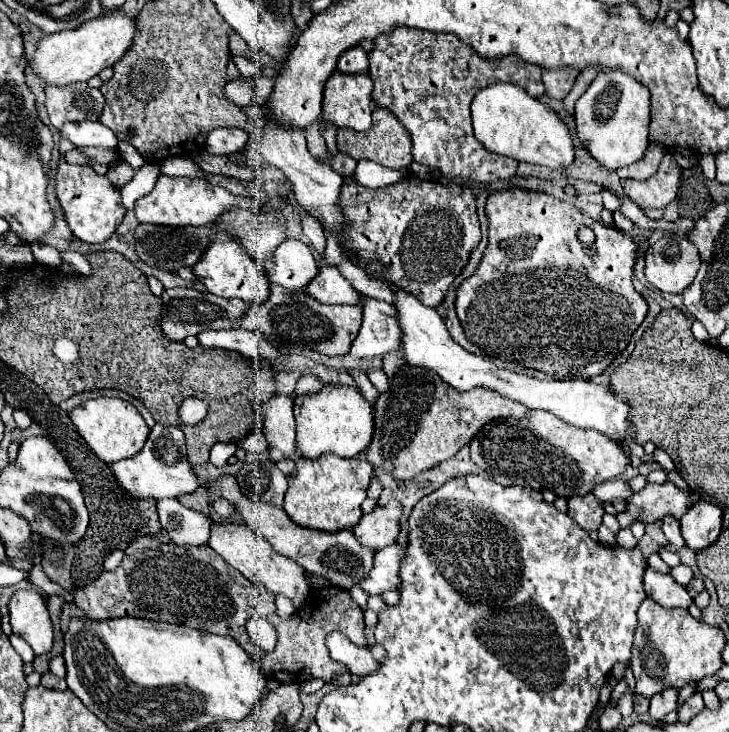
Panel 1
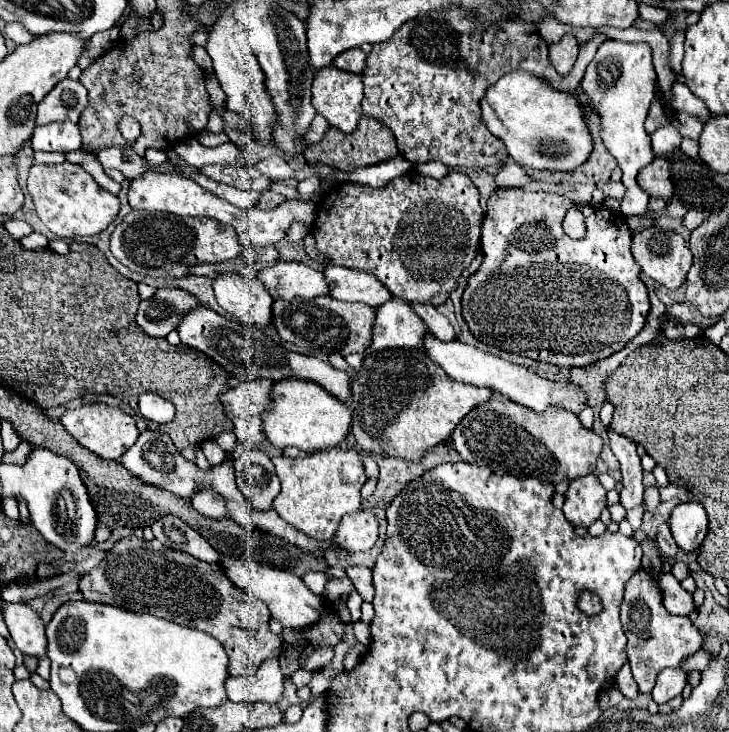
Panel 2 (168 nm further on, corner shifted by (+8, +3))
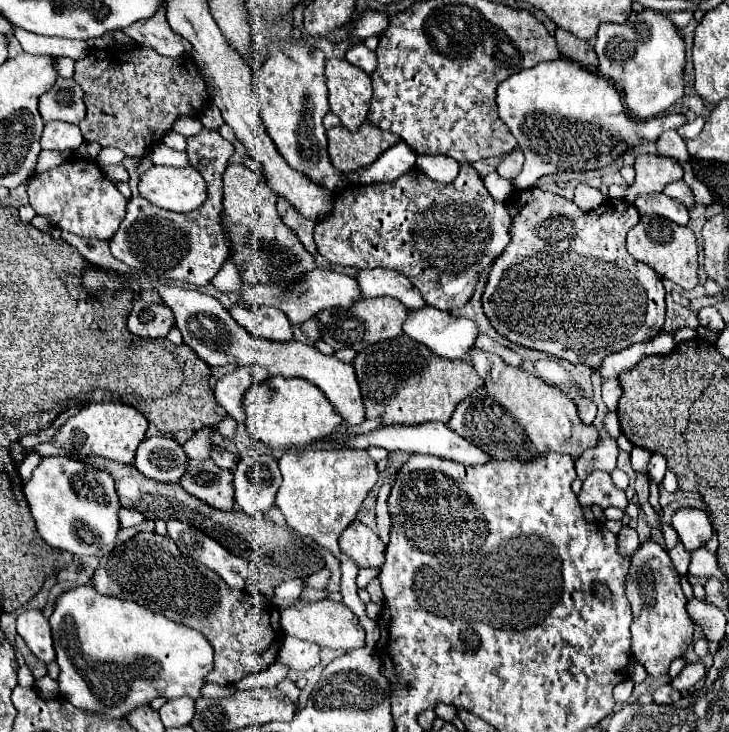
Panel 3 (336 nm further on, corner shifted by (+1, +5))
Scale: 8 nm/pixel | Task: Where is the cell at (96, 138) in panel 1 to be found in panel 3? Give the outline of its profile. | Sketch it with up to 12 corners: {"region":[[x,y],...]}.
{"region":[[44,125],[42,149],[74,151],[84,143],[80,127]]}

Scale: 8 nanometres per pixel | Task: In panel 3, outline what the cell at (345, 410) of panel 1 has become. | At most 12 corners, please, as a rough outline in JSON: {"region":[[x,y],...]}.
{"region":[[268,377],[244,399],[270,449],[310,447],[342,417],[306,379]]}

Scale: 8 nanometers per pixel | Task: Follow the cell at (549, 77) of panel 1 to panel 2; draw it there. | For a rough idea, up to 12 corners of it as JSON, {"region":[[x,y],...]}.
{"region":[[571,33],[549,45],[559,75],[569,75],[579,43]]}

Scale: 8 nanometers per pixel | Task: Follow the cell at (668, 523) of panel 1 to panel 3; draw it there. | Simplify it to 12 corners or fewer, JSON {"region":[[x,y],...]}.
{"region":[[684,545],[668,551],[676,571],[680,575],[688,573],[690,551]]}

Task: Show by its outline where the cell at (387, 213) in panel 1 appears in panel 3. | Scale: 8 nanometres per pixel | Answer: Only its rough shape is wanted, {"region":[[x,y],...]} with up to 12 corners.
{"region":[[472,165],[346,187],[318,253],[452,311],[510,241]]}

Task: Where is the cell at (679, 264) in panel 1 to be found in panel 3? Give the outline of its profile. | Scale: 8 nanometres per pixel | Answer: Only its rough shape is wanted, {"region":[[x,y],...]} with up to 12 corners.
{"region":[[640,217],[630,255],[682,289],[698,283],[690,227]]}

